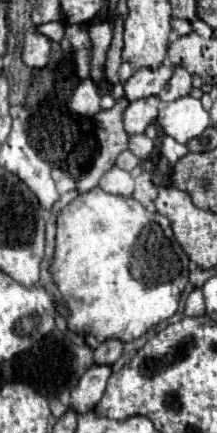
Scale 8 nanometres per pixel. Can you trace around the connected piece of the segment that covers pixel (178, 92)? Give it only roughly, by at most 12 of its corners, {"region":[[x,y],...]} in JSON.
{"region":[[182,66],[168,86],[160,92],[160,100],[172,102],[188,96],[192,90],[192,74]]}

